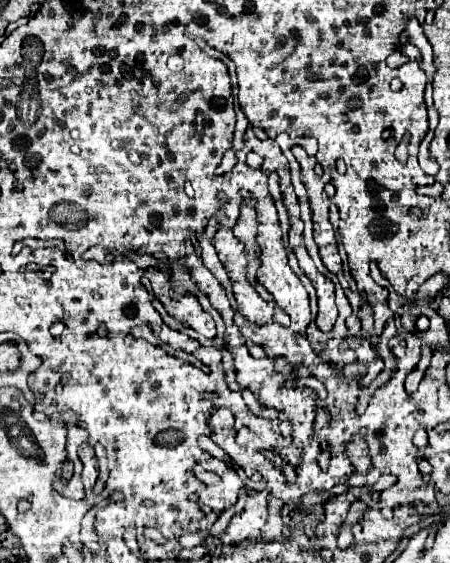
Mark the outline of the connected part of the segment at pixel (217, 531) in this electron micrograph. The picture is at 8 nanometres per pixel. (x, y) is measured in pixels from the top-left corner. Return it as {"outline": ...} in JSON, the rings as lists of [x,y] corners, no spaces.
{"outline":[[[238,499],[237,503],[224,510],[218,517],[217,521],[213,525],[210,534],[214,537],[220,538],[221,534],[228,526],[230,519],[242,512],[247,499]]]}

